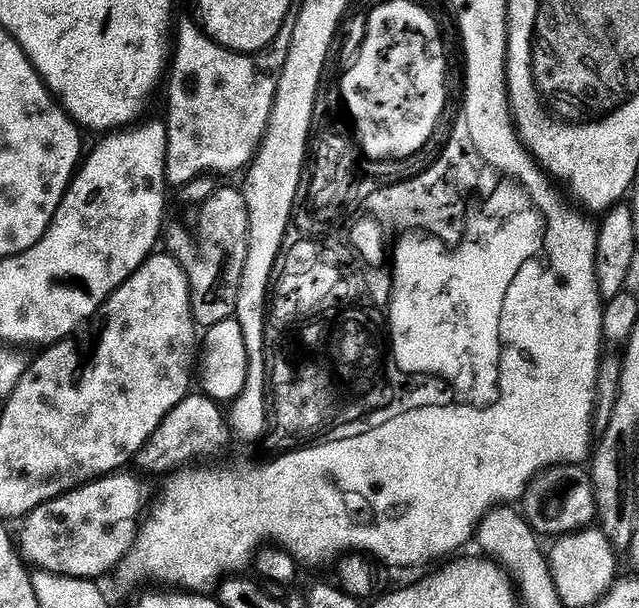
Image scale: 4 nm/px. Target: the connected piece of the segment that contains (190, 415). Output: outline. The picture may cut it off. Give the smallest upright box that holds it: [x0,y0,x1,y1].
[136,391,227,474]

